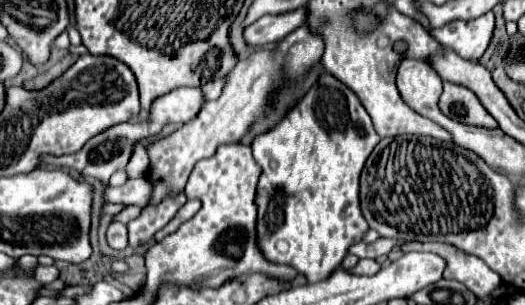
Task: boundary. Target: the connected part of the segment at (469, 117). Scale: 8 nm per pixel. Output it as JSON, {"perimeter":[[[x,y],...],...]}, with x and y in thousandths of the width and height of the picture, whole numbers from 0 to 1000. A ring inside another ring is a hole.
{"perimeter":[[[846,272],[846,305],[838,318],[838,357],[846,377],[872,390],[876,403],[914,410],[914,416],[949,416],[945,390],[922,357],[914,325],[880,279]]]}

